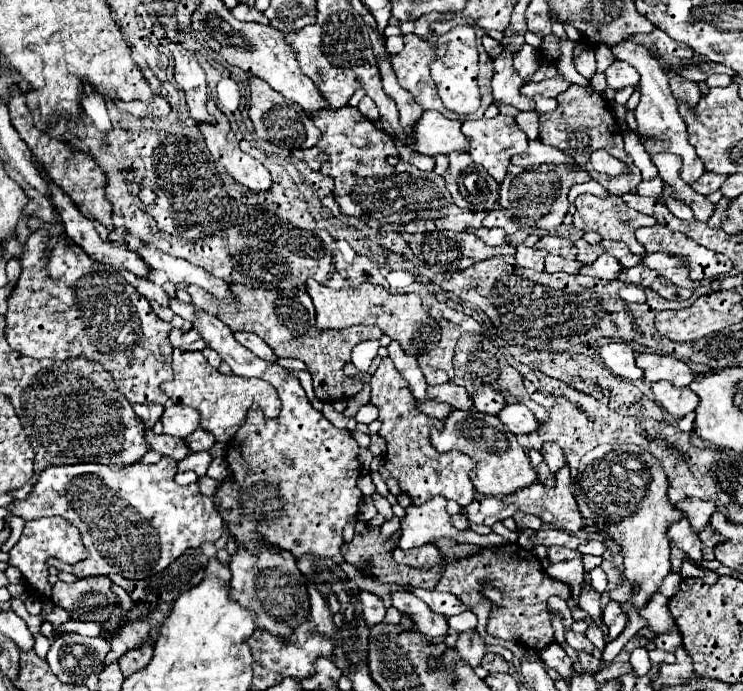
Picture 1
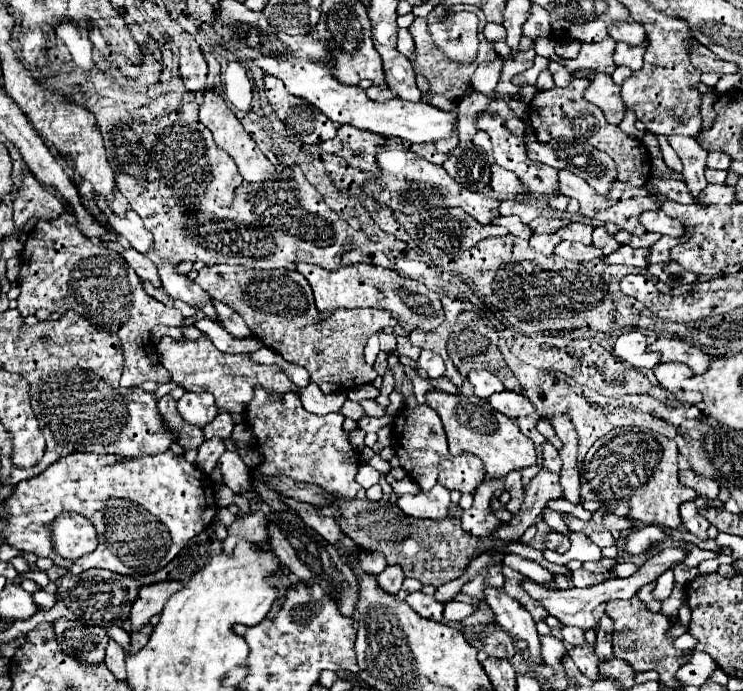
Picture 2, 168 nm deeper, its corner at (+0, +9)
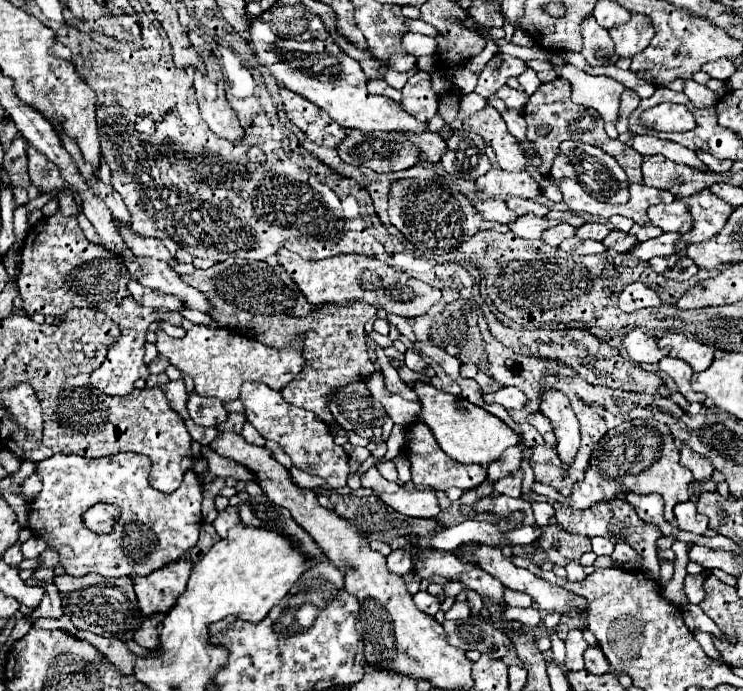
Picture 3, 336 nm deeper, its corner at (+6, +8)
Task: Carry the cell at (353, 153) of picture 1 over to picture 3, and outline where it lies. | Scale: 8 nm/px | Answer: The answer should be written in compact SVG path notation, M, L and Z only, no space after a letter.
M497 198L485 200L485 202L477 202L475 208L477 208L487 220L497 220L497 222L501 222L501 224L509 224L509 222L513 222L513 220L519 218L513 210L507 208L507 204L505 204L503 200L497 200Z

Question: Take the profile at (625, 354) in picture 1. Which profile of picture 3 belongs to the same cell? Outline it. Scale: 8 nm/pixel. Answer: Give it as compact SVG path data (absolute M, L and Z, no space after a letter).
M631 330L627 334L627 338L623 340L623 346L627 350L627 356L637 362L649 362L649 364L657 364L661 358L665 358L669 354L669 350L659 348L657 340L653 336L647 336L643 330Z

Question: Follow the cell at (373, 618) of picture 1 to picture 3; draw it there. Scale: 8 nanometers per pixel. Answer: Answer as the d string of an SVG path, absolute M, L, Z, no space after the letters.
M393 550L389 556L387 556L387 568L393 572L393 574L399 574L399 576L405 576L411 572L411 554L409 550Z

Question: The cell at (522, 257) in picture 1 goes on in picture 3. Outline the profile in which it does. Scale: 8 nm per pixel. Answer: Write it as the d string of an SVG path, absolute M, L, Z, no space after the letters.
M559 224L559 226L555 226L555 228L549 228L549 230L543 234L543 240L545 240L547 244L551 244L551 246L559 246L565 238L571 238L575 232L577 232L575 226L571 226L571 224Z

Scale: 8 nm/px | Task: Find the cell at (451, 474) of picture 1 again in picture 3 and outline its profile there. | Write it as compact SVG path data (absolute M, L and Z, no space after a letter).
M417 422L411 426L411 430L405 436L405 456L411 462L411 474L413 474L413 484L417 490L425 490L425 488L433 488L433 490L447 490L451 486L457 486L461 490L471 490L477 488L479 484L483 484L487 480L487 470L483 466L477 464L461 464L461 462L453 462L453 458L445 456L445 452L437 446L431 430L423 424Z

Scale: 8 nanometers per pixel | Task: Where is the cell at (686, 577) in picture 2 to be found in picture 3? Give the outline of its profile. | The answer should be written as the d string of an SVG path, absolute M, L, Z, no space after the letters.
M687 576L685 578L685 594L687 594L687 600L691 604L701 604L703 598L705 598L705 592L703 592L703 576Z

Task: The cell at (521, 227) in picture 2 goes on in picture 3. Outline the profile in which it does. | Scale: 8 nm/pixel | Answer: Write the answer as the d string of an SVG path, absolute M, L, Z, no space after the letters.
M527 214L527 216L521 216L519 220L511 222L509 224L509 230L513 230L515 234L519 234L521 238L541 238L541 234L555 226L559 222L553 222L553 220L545 220L545 218L539 218L535 214Z

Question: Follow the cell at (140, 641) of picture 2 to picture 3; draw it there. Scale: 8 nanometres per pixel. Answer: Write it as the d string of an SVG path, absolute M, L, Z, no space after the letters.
M153 614L149 616L143 626L135 632L135 642L143 648L153 650L153 646L157 646L157 626L163 622L165 614Z

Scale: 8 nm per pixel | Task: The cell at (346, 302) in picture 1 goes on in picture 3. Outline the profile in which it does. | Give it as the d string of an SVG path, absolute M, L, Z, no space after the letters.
M281 248L277 252L279 264L287 270L305 298L315 304L351 304L351 302L367 302L375 308L383 308L387 314L399 314L405 318L417 318L427 312L441 298L441 290L433 288L401 270L387 266L381 260L363 256L363 254L337 254L323 260L303 260L299 254Z

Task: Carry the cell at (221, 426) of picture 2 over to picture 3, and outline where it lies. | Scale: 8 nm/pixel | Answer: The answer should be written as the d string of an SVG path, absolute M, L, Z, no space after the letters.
M231 414L225 424L219 424L219 430L233 430L239 434L245 422L247 422L247 418L243 414Z

